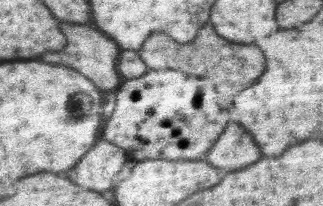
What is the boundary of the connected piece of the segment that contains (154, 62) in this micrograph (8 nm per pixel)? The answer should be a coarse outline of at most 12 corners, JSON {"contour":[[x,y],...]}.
{"contour":[[212,25],[192,43],[154,33],[137,52],[149,69],[208,78],[221,106],[266,67],[260,47]]}

